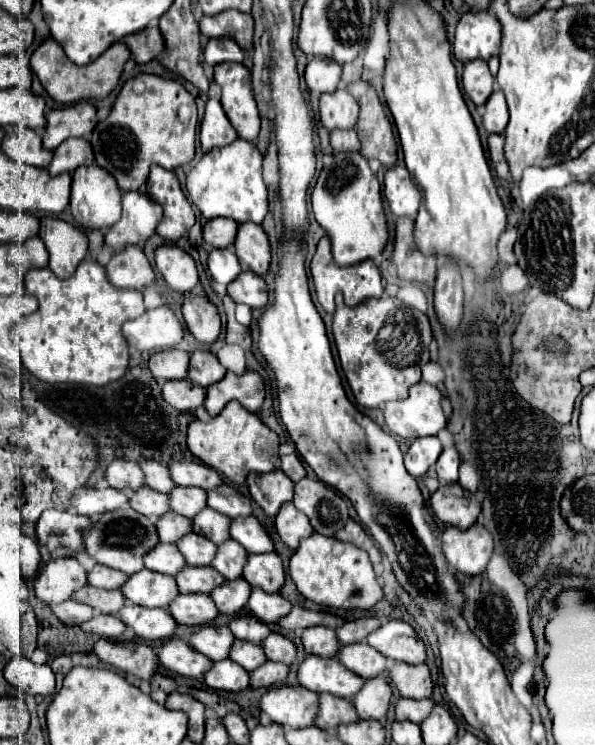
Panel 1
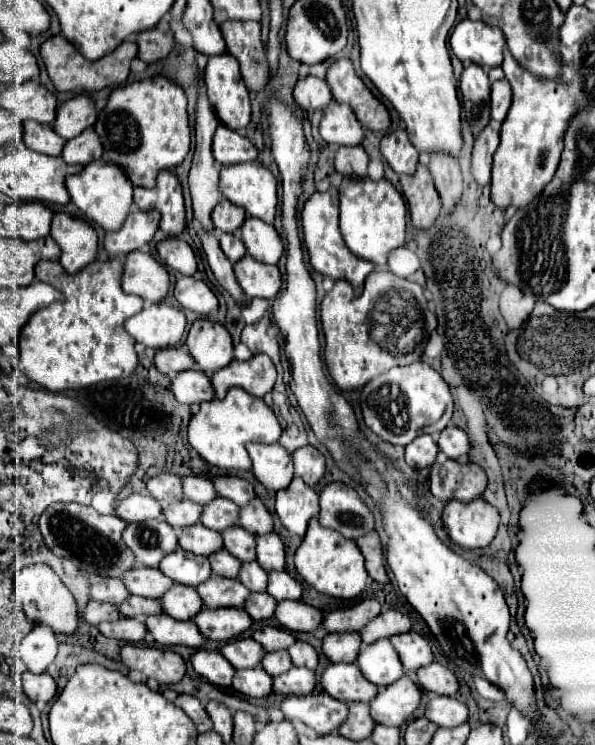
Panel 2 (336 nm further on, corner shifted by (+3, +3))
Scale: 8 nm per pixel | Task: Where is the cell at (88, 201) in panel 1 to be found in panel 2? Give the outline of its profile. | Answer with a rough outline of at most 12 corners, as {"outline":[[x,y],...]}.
{"outline":[[97,159],[67,175],[71,201],[105,231],[123,225],[133,185]]}

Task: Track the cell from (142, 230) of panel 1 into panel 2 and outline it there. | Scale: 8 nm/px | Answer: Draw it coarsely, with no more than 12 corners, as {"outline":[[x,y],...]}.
{"outline":[[133,209],[105,235],[109,257],[143,249],[159,227],[159,211]]}

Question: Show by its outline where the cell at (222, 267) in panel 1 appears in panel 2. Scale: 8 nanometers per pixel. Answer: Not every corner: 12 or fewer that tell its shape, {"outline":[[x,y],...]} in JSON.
{"outline":[[219,235],[221,249],[231,263],[245,255],[239,235]]}

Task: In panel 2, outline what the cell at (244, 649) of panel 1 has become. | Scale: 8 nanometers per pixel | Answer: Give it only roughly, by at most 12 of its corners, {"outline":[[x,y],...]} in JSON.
{"outline":[[285,649],[269,651],[261,659],[271,677],[289,671],[291,657]]}

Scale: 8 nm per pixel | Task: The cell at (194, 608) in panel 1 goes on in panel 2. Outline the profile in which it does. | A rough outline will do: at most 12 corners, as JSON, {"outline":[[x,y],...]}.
{"outline":[[237,607],[201,609],[193,617],[201,635],[227,641],[251,627]]}

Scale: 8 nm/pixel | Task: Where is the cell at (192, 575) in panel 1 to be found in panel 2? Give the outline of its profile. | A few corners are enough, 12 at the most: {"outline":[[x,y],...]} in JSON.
{"outline":[[211,575],[197,587],[205,607],[241,607],[251,591]]}

